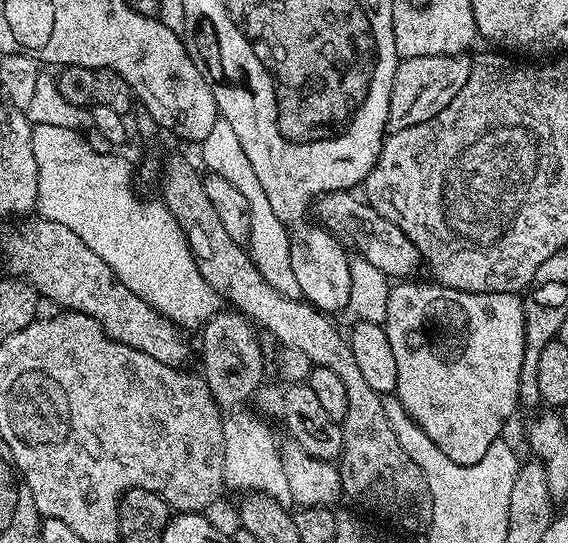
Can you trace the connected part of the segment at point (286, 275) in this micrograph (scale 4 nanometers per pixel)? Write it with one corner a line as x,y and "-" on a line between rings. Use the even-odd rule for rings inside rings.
219,117
211,128
211,133
207,133
205,140
199,144
199,151
202,161
205,162
206,172
227,177
227,181
231,181
231,185
235,185
235,189
239,189
239,193
247,197
247,205
251,205
251,229
247,250
267,285
271,285
271,289
275,289
280,295
300,296
299,284
291,271
289,231
282,221
279,221
279,217
271,213
267,193
263,193
263,185
259,185
259,177
255,177
255,169
251,169
251,161
247,161
247,153
243,153
243,145
239,145
235,129
231,129
231,125
227,125
227,121

